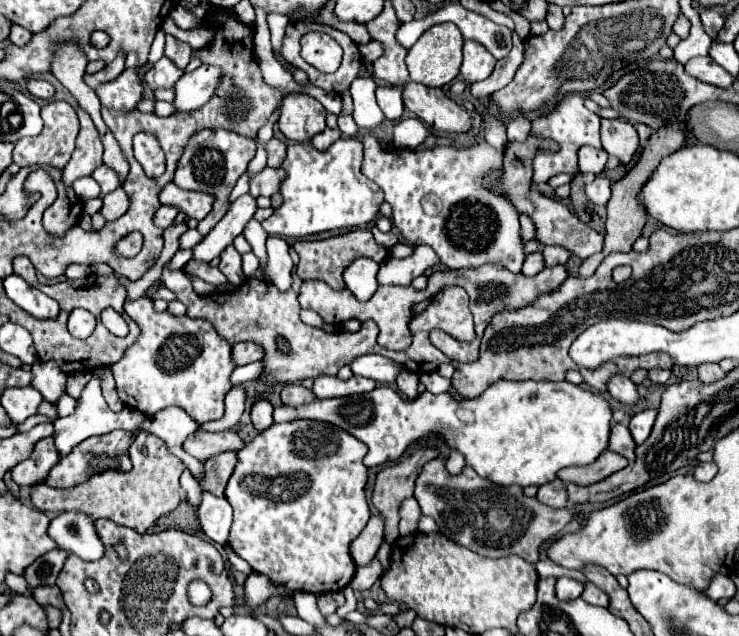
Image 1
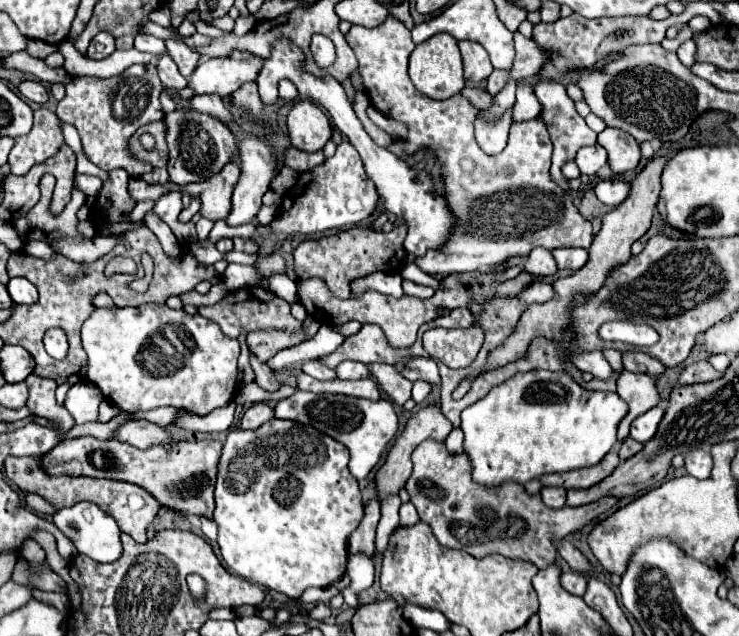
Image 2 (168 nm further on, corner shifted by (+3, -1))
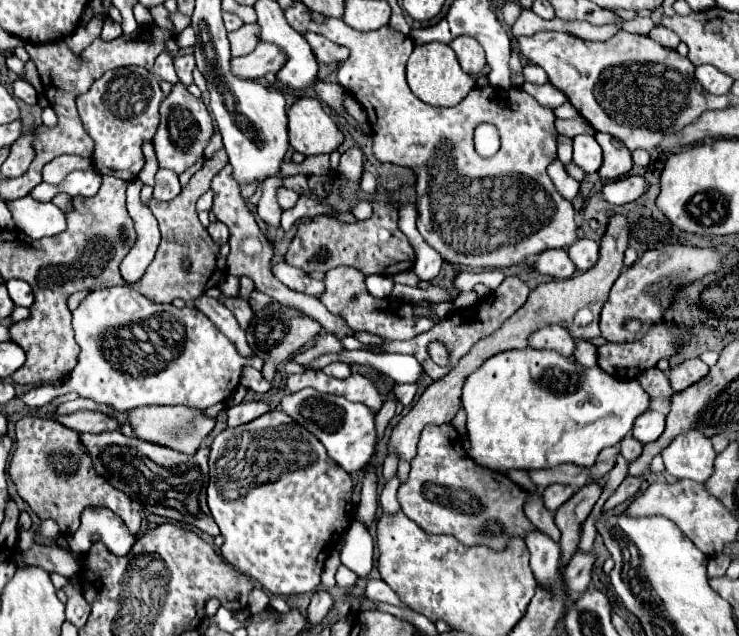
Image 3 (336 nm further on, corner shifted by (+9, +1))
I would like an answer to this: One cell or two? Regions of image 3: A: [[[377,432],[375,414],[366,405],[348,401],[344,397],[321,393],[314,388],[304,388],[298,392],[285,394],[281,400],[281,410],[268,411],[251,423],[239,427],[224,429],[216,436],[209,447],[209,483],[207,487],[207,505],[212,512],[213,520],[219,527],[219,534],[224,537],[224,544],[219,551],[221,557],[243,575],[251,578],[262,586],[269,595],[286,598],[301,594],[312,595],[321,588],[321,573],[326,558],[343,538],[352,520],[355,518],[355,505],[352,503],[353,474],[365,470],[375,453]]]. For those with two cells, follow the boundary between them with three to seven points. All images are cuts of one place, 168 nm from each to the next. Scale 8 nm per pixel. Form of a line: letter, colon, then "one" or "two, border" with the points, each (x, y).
A: two, border (280, 410), (307, 428), (321, 443), (325, 452), (352, 475)

